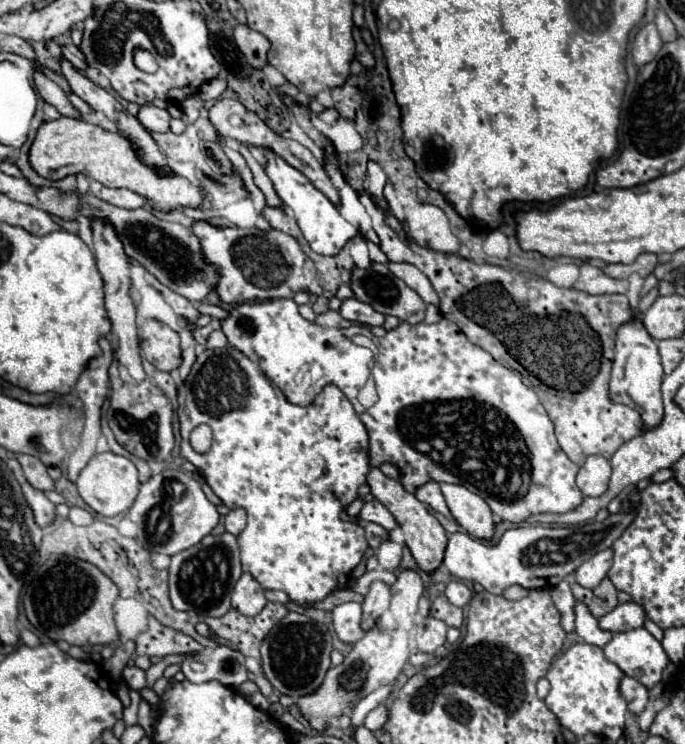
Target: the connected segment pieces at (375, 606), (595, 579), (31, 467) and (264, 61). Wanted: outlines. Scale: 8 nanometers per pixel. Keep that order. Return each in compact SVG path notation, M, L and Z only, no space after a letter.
M374 581L362 603L362 623L360 623L362 631L372 629L376 625L376 619L380 619L380 615L388 609L388 605L390 605L390 587L380 581Z
M600 551L596 553L592 559L584 561L576 571L574 571L574 579L578 585L586 587L586 589L594 589L600 585L600 581L606 577L608 569L612 565L612 551Z
M18 455L16 457L24 469L24 475L28 479L28 483L34 487L34 489L40 489L40 491L54 491L54 481L50 479L46 467L38 461L38 459L32 459L32 455Z
M236 25L234 39L250 67L264 69L268 65L270 41L264 35L260 35L258 31L252 31L248 25Z

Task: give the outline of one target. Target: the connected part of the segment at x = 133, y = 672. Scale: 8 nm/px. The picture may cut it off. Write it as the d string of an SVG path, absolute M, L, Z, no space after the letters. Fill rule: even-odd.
M126 667L122 675L124 675L124 681L128 683L130 689L144 689L144 685L146 685L146 673L142 669L138 669L138 667Z

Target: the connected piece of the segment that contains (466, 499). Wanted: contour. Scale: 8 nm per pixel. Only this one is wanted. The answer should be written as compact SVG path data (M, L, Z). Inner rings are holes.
M442 483L440 487L454 519L476 539L490 541L494 537L494 517L488 503L466 487L450 483Z

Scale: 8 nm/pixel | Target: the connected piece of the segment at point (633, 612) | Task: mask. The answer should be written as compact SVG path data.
M630 601L630 603L620 603L614 611L606 613L600 619L600 629L610 631L610 633L618 633L618 631L630 631L630 629L644 627L644 623L646 623L644 607Z

